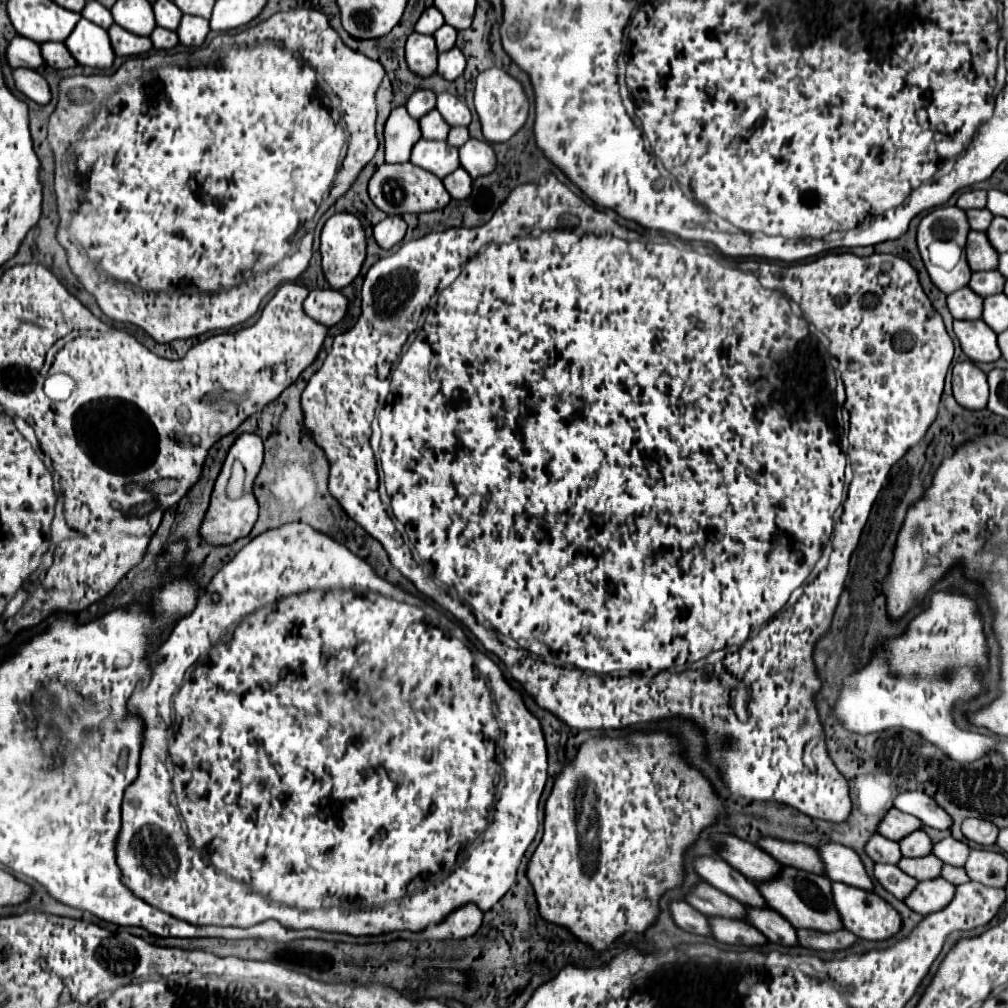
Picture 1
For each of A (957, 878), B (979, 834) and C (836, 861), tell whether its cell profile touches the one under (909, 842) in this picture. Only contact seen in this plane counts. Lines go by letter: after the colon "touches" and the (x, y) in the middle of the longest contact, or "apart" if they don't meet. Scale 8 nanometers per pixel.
A: apart
B: apart
C: apart

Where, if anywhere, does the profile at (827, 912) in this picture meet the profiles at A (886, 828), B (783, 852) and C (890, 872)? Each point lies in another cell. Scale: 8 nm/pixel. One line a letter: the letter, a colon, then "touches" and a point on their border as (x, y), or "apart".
A: apart
B: touches (803, 870)
C: apart

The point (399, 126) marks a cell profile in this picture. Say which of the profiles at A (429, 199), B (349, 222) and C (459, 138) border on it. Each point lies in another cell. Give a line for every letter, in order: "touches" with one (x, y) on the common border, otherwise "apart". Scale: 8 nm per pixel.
A: touches (397, 163)
B: apart
C: apart

